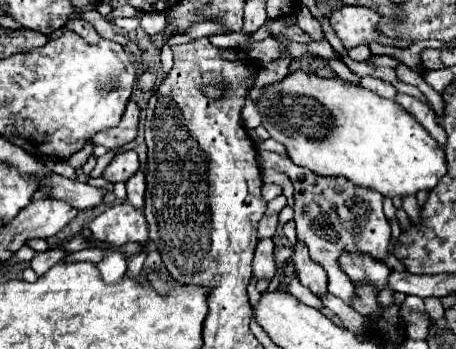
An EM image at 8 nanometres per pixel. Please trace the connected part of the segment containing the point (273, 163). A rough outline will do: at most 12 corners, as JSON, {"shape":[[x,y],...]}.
{"shape":[[274,152],[258,168],[294,187],[296,238],[328,274],[358,298],[338,260],[390,252],[382,194],[318,176]]}

